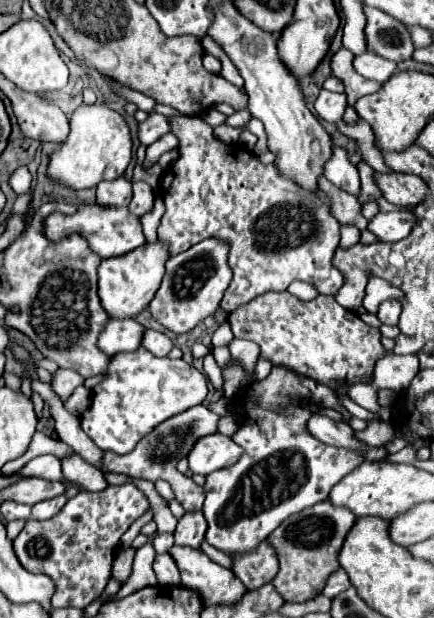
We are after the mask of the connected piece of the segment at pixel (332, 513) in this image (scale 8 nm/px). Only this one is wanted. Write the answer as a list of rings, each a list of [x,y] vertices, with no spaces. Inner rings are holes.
[[[323,500],[303,512],[289,516],[279,528],[275,528],[275,532],[269,536],[269,542],[277,550],[281,568],[273,584],[285,602],[307,602],[321,594],[329,572],[339,568],[337,556],[355,520],[357,516],[353,516],[349,510],[335,508],[329,500]]]

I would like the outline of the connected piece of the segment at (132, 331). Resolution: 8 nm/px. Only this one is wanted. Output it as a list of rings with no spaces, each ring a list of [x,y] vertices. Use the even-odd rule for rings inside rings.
[[[133,318],[129,320],[109,320],[105,328],[101,330],[101,336],[97,340],[101,352],[107,356],[113,356],[117,352],[131,352],[141,346],[143,326],[137,324]]]

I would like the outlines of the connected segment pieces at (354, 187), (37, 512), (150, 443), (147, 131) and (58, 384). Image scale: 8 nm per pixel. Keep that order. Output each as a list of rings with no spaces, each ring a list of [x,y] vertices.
[[[341,148],[333,150],[331,160],[325,164],[325,178],[333,182],[337,188],[349,192],[349,194],[359,194],[361,182],[359,182],[359,172],[357,168],[349,162],[349,154]]]
[[[65,496],[59,498],[51,498],[51,500],[43,500],[39,504],[33,506],[33,520],[49,520],[53,518],[61,508],[65,506]]]
[[[199,404],[195,408],[189,408],[183,414],[177,414],[169,420],[165,420],[163,424],[159,424],[149,436],[145,436],[137,448],[125,456],[117,456],[113,452],[105,452],[103,456],[103,466],[105,470],[111,472],[119,472],[119,474],[127,474],[133,478],[145,478],[145,480],[167,480],[171,484],[171,490],[175,494],[175,498],[181,502],[181,506],[191,512],[191,510],[201,510],[201,504],[205,500],[203,488],[197,486],[191,478],[187,478],[185,474],[179,474],[175,464],[189,454],[189,450],[193,448],[193,444],[203,438],[205,434],[215,434],[217,432],[217,420],[219,416],[213,414],[211,410],[207,410],[207,406]]]
[[[151,112],[147,116],[147,120],[139,124],[139,134],[137,136],[139,136],[139,142],[143,146],[149,146],[149,144],[153,144],[157,138],[161,138],[167,132],[171,132],[171,126],[169,126],[167,118],[161,116],[161,114]]]
[[[57,370],[53,372],[53,378],[51,378],[51,388],[61,396],[61,400],[69,398],[69,394],[83,384],[83,378],[77,374],[77,372],[69,372],[69,370]]]

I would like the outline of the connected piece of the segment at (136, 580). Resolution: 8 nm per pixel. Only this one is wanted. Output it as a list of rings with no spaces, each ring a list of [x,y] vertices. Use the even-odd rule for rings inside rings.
[[[151,542],[143,544],[137,552],[135,552],[135,562],[133,562],[133,574],[131,578],[121,586],[119,594],[111,600],[119,600],[119,598],[125,598],[141,588],[147,588],[147,586],[157,586],[157,578],[155,578],[155,572],[153,572],[153,558],[155,558],[155,548]]]

